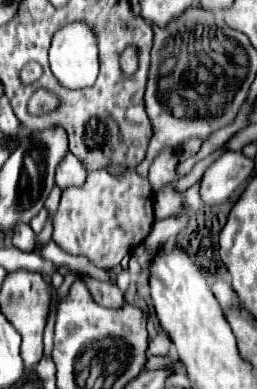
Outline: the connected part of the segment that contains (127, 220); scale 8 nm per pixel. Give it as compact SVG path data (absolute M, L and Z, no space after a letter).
M135 170L121 180L105 172L93 172L81 188L63 190L53 216L53 242L65 252L97 260L99 268L109 270L147 238L153 220L153 190L147 178Z

